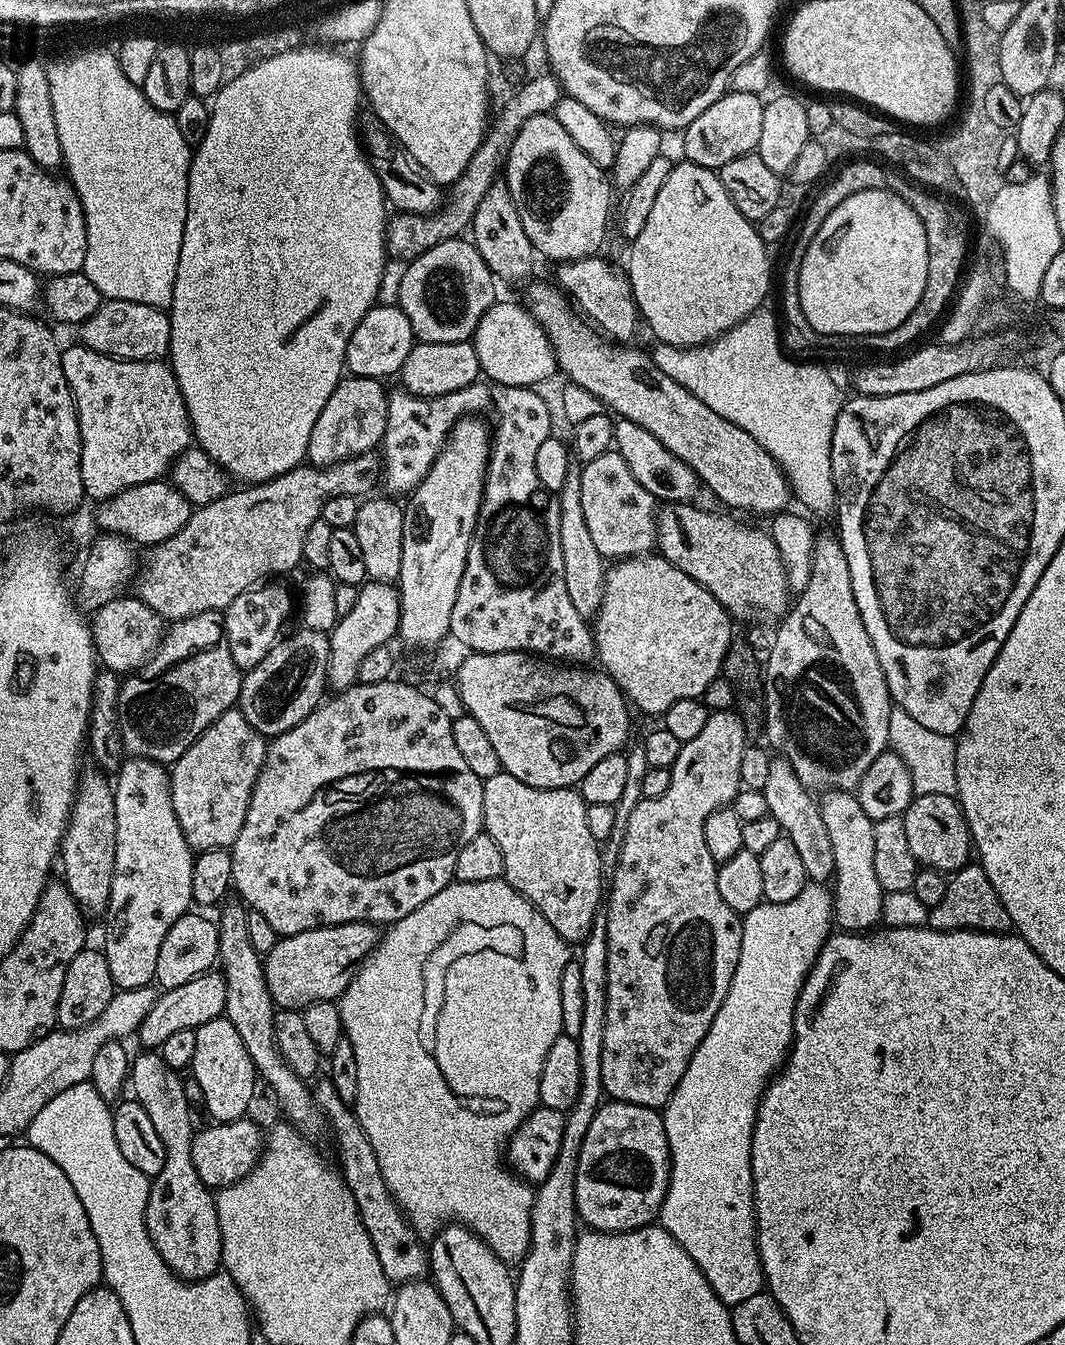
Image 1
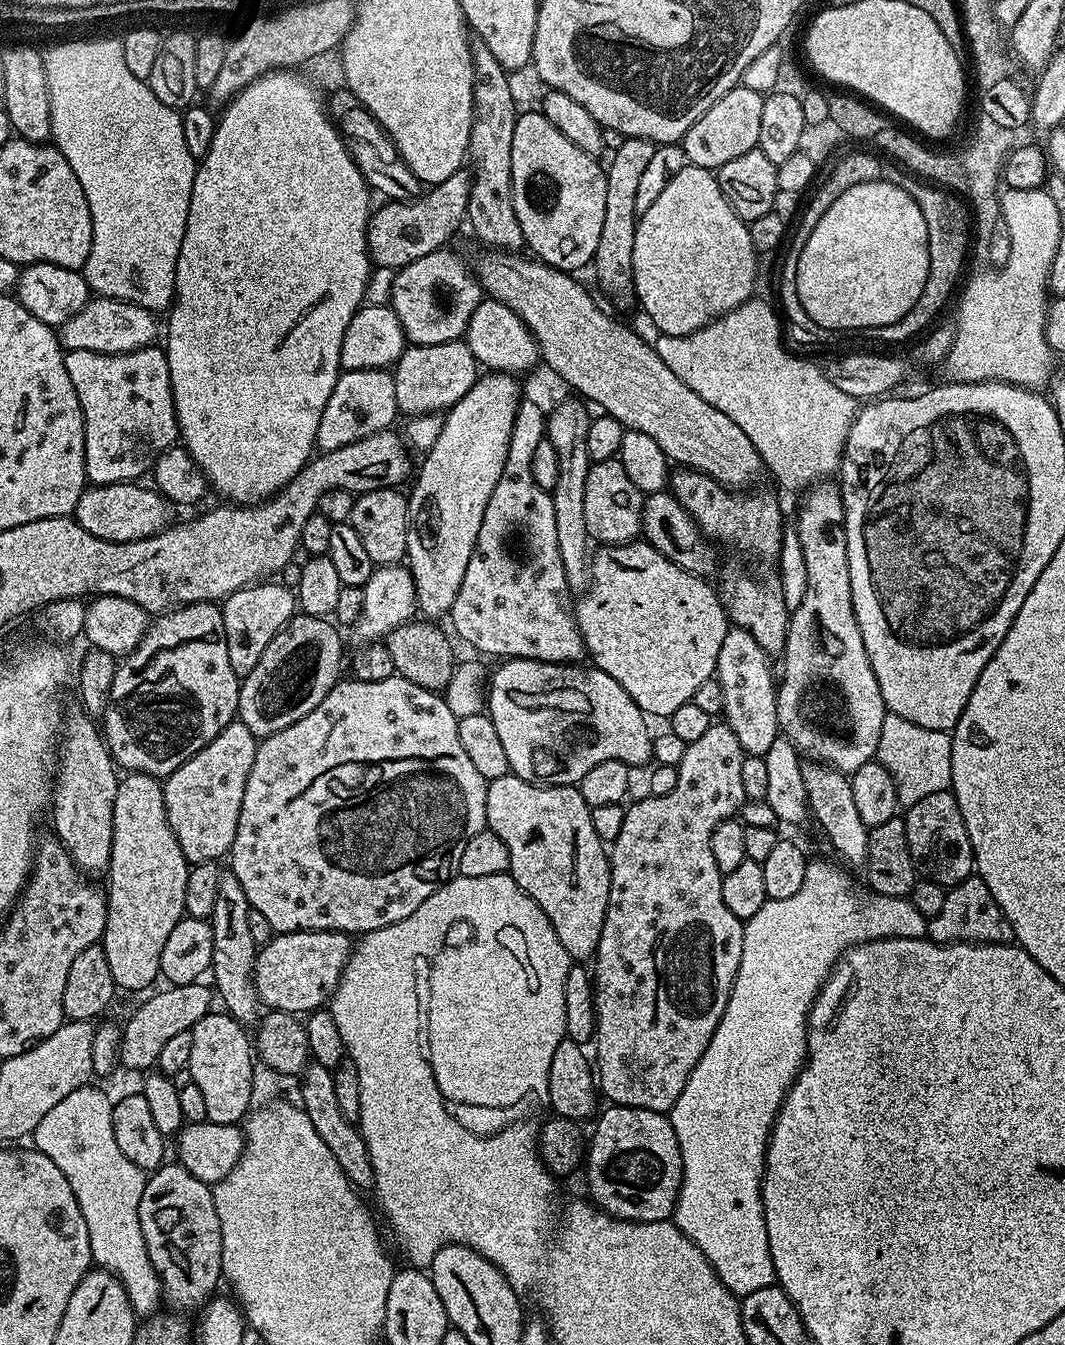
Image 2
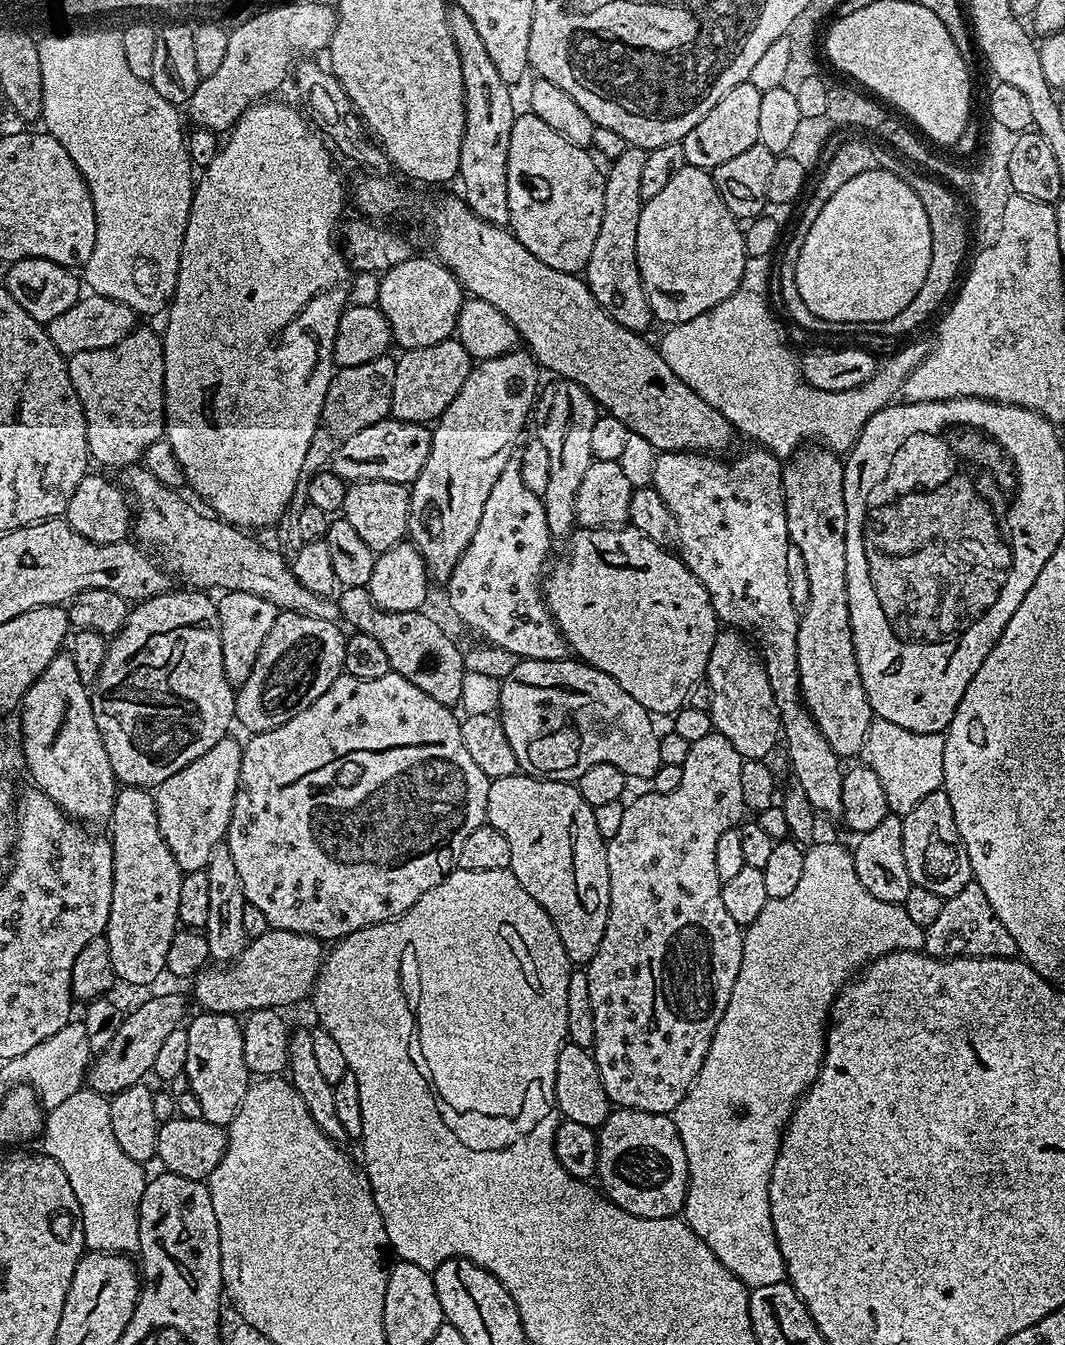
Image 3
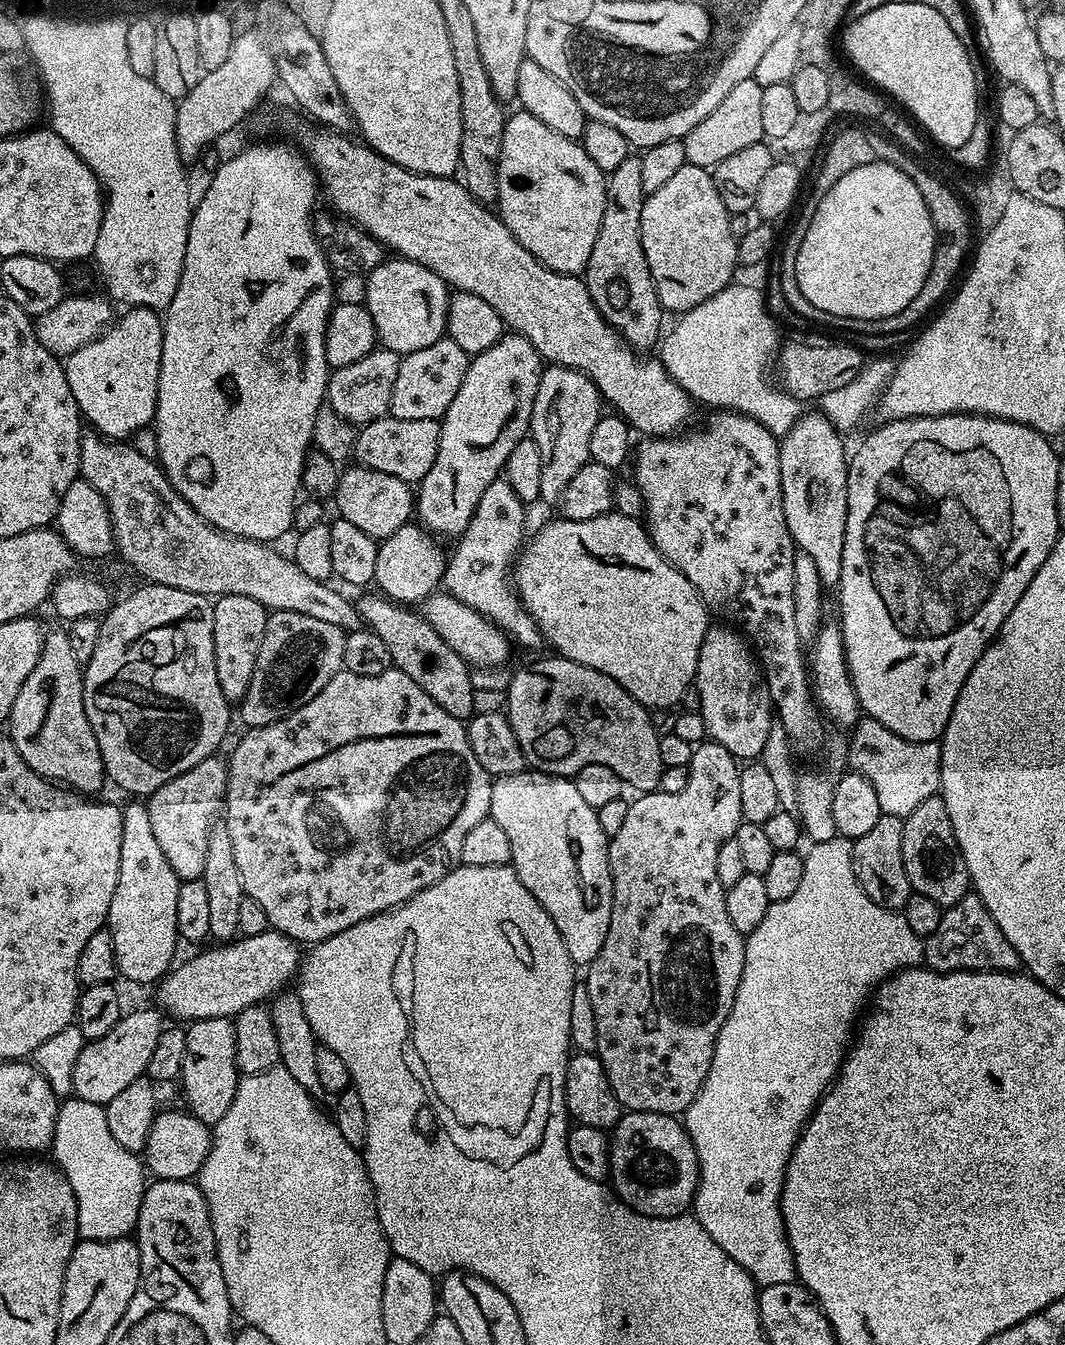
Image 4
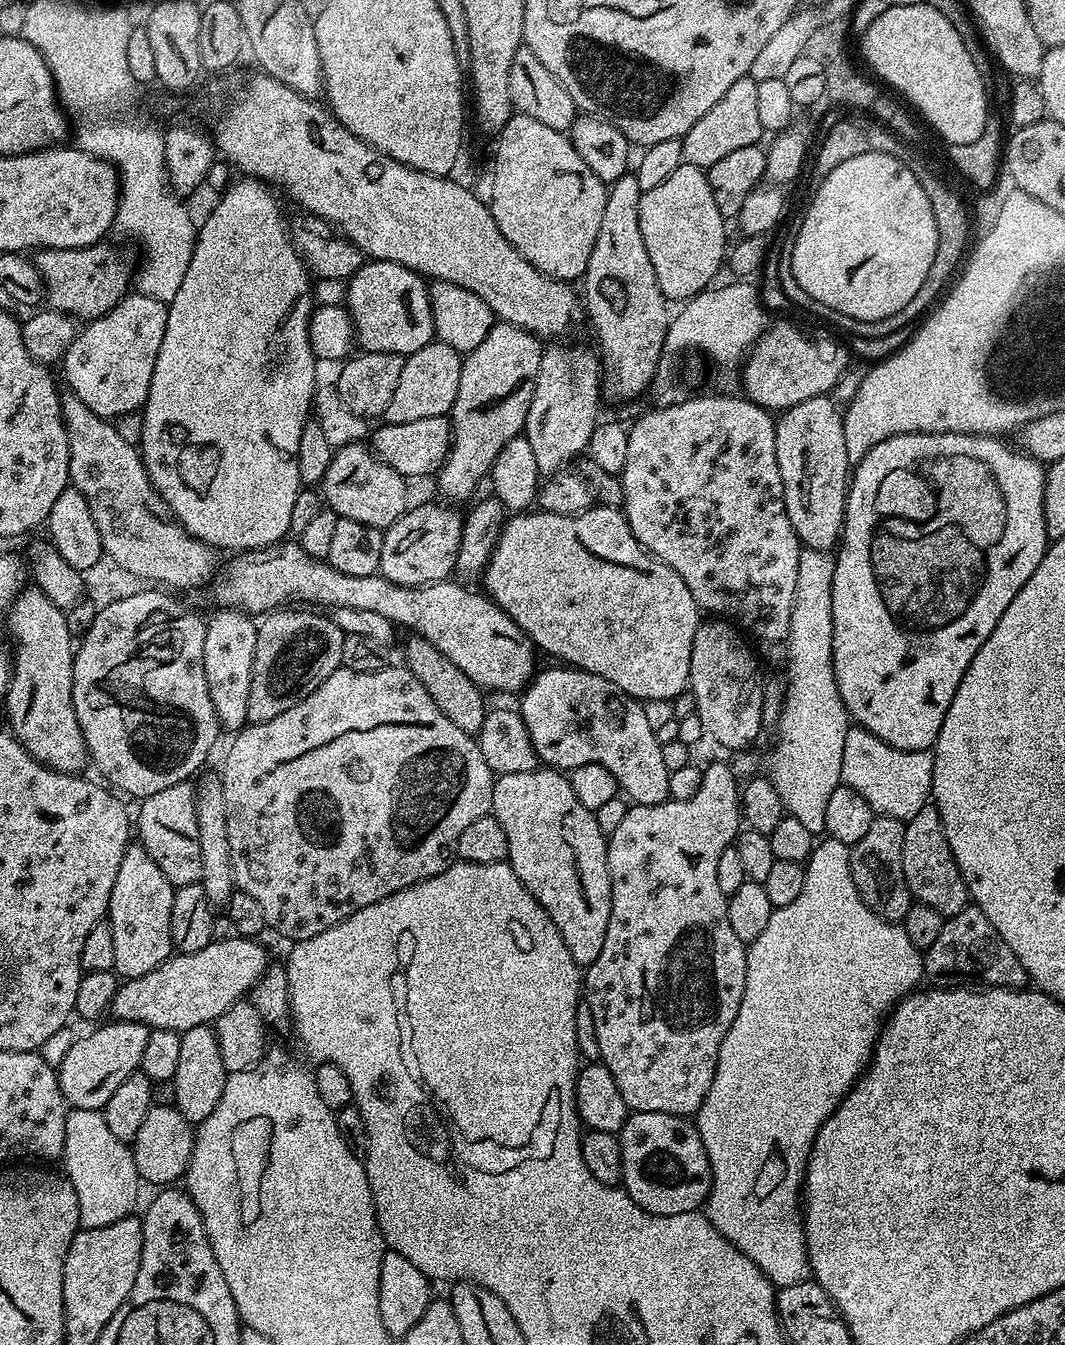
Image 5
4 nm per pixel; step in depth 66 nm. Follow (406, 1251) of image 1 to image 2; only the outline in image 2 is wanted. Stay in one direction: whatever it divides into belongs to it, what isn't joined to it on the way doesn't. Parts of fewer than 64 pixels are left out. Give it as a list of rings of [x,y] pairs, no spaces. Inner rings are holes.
[[[315,1062],[309,1063],[302,1073],[300,1084],[299,1103],[304,1109],[304,1113],[310,1118],[314,1130],[318,1130],[318,1138],[326,1142],[330,1154],[334,1154],[334,1159],[338,1166],[342,1166],[342,1172],[357,1190],[371,1189],[376,1183],[374,1178],[374,1166],[370,1162],[370,1154],[366,1150],[364,1133],[350,1118],[345,1118],[342,1114],[342,1106],[338,1106],[338,1098],[334,1094],[333,1069],[322,1066]]]

